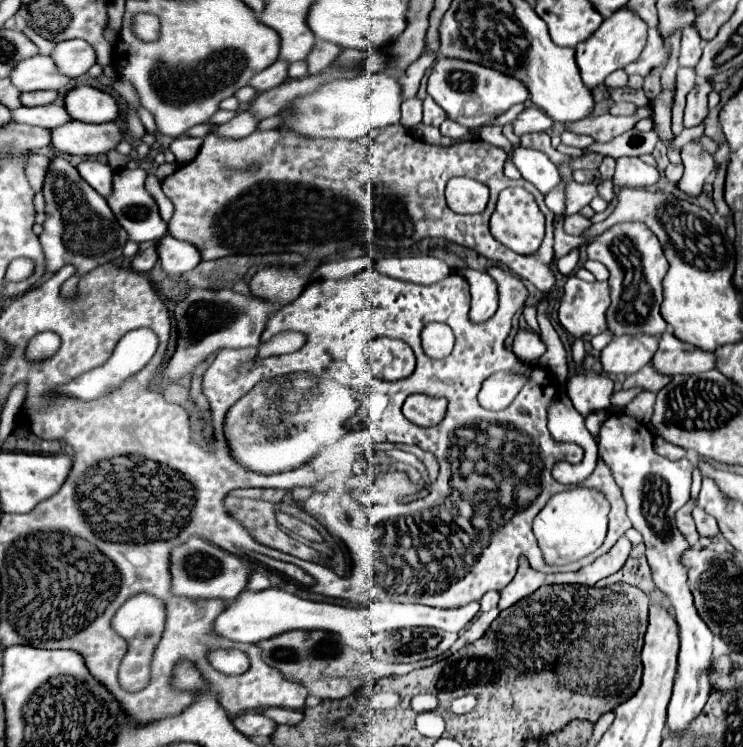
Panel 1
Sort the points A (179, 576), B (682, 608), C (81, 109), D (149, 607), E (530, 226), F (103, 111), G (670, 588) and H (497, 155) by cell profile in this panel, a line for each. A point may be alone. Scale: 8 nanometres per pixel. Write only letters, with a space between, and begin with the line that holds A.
A
B G
C F
D
E
H

